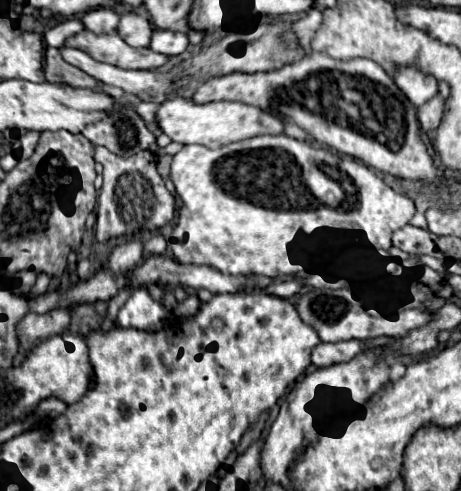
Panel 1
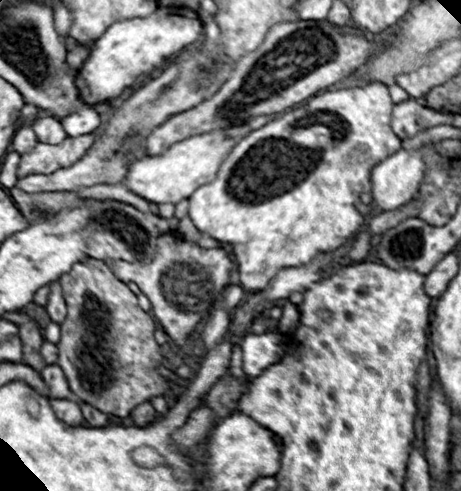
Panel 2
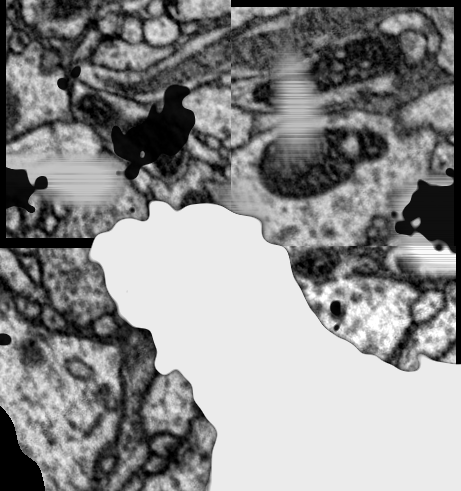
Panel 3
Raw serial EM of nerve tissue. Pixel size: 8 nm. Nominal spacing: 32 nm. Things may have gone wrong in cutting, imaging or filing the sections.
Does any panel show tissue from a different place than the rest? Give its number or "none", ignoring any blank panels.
none

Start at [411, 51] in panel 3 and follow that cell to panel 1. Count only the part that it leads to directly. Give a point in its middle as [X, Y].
[431, 115]

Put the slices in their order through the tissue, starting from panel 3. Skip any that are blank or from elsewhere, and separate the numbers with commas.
3, 2, 1

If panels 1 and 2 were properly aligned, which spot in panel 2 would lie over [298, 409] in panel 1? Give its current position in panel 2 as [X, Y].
[450, 342]

